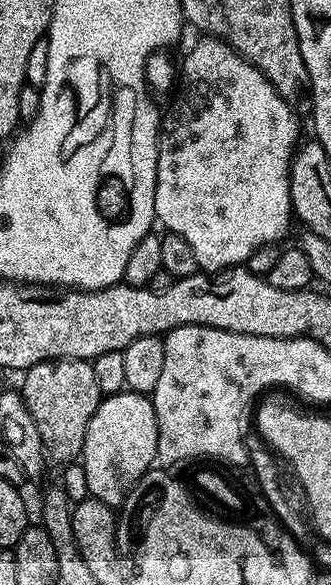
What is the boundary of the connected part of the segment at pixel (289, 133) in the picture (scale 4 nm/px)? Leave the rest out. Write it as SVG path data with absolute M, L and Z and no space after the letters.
M210 36L200 37L200 42L181 58L181 73L177 78L175 99L171 102L171 111L164 113L161 118L159 131L159 159L157 160L157 184L155 185L155 216L158 225L164 231L181 236L181 240L189 240L189 248L193 248L193 256L197 256L200 271L214 272L225 270L228 266L246 263L257 248L268 244L282 243L282 238L293 226L293 211L291 209L291 193L289 192L289 176L291 175L291 158L300 145L299 118L294 114L292 103L287 102L269 84L269 80L256 66L249 64L236 50L220 38Z

